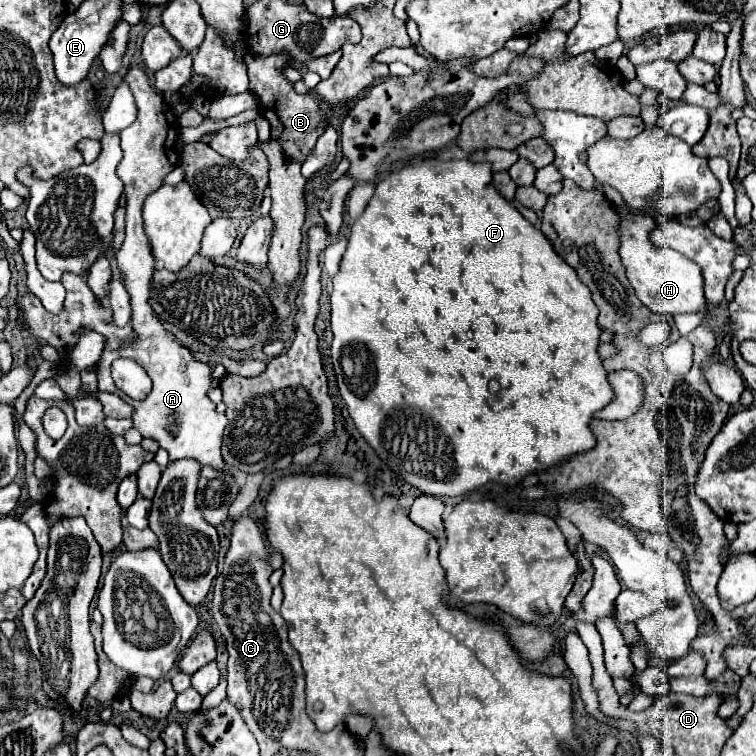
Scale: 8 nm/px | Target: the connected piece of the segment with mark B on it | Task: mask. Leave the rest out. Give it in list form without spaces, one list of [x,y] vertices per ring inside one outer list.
[[[246,55],[248,65],[248,79],[250,79],[250,91],[256,93],[260,99],[260,111],[270,121],[274,129],[274,137],[280,139],[282,149],[288,157],[296,161],[304,161],[308,153],[312,151],[316,139],[322,135],[322,131],[328,125],[328,111],[324,111],[316,97],[312,95],[298,95],[292,89],[292,83],[278,71],[278,67],[286,65],[286,55]]]

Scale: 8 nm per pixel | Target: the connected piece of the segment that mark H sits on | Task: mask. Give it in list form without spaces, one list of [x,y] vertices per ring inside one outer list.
[[[618,211],[620,215],[620,257],[622,257],[622,265],[626,269],[626,279],[630,281],[636,297],[654,313],[670,313],[670,315],[676,315],[676,313],[702,313],[706,315],[708,313],[708,307],[706,307],[706,297],[704,297],[704,281],[702,281],[702,269],[698,269],[698,265],[694,265],[694,261],[690,261],[688,257],[684,257],[682,253],[674,251],[674,249],[658,249],[650,243],[648,235],[650,231],[656,227],[656,221],[650,217],[650,215],[640,215],[640,213],[628,213],[624,215],[622,211]]]

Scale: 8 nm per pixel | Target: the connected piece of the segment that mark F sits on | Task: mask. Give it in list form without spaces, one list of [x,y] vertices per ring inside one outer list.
[[[424,159],[422,163],[414,163],[398,173],[392,173],[388,183],[378,183],[368,207],[352,225],[348,249],[344,253],[340,271],[334,277],[330,305],[334,333],[332,363],[348,413],[358,433],[376,451],[376,455],[404,483],[416,487],[420,493],[434,497],[456,497],[490,481],[514,487],[526,475],[548,471],[550,467],[556,467],[578,453],[594,449],[596,437],[590,429],[590,421],[594,413],[604,409],[614,397],[608,383],[608,373],[598,355],[602,335],[596,321],[598,307],[590,299],[588,287],[582,285],[574,269],[554,253],[544,233],[528,223],[512,203],[496,193],[488,163],[472,163],[468,159]]]

